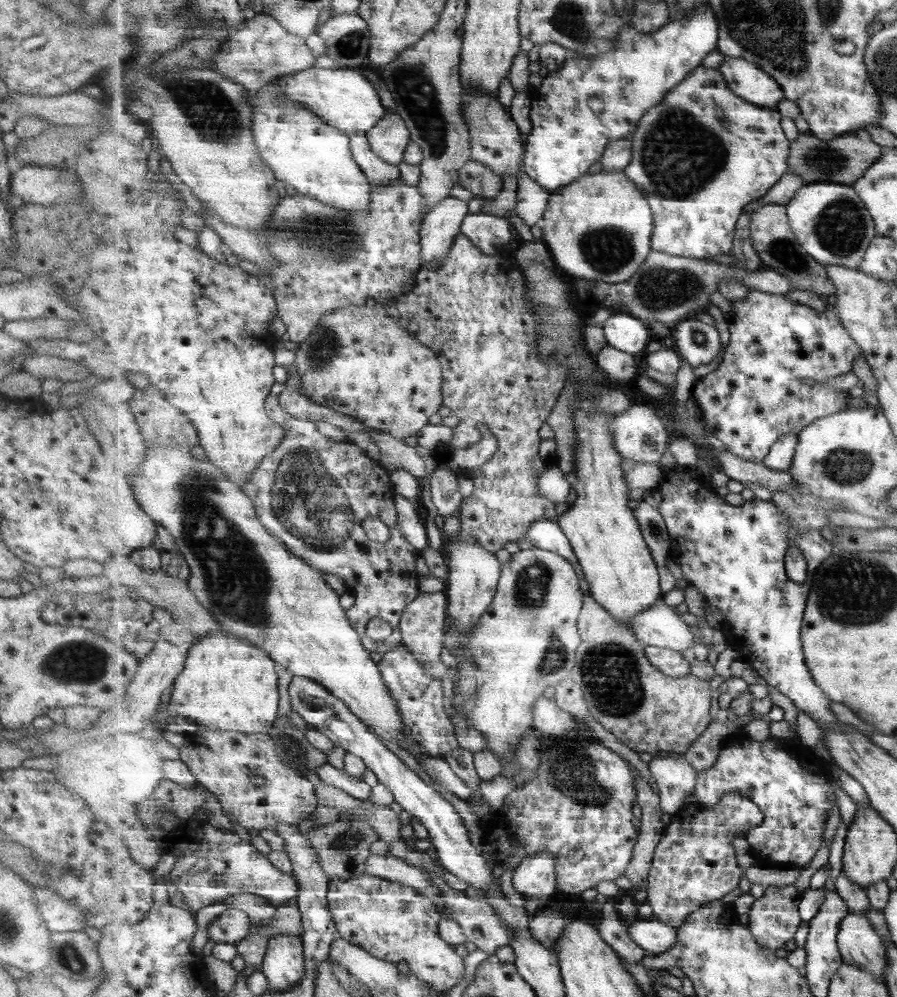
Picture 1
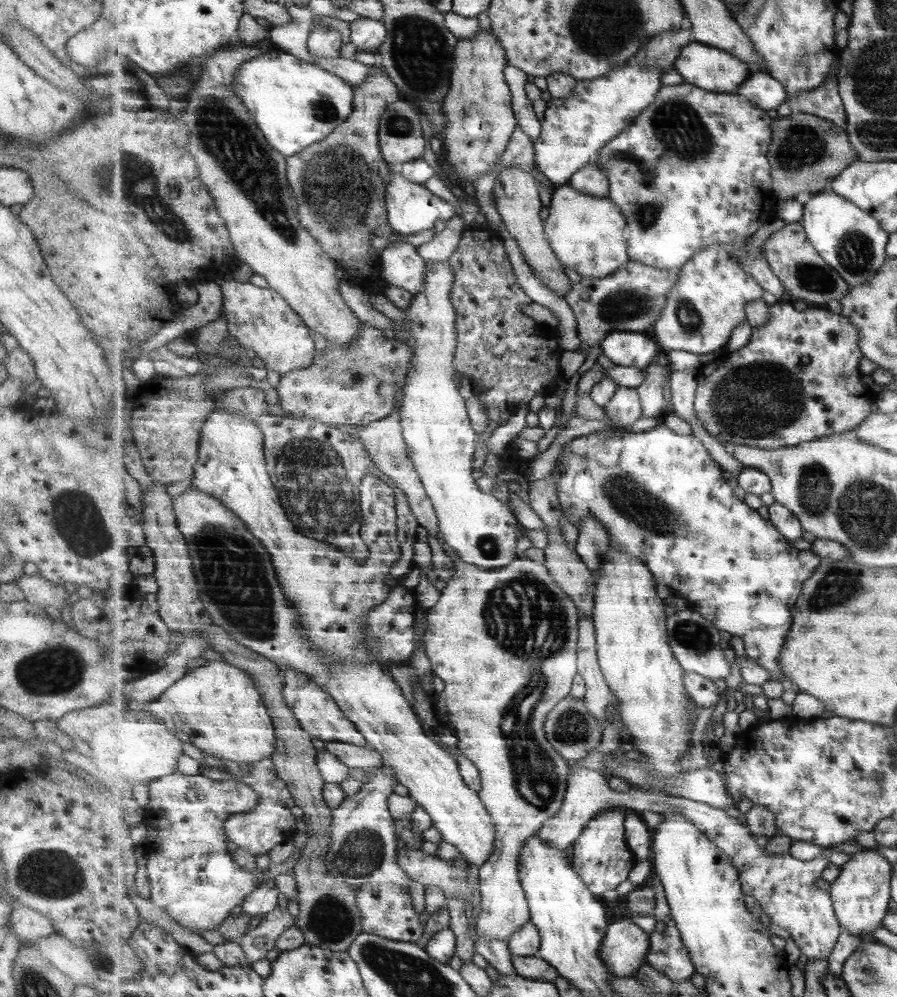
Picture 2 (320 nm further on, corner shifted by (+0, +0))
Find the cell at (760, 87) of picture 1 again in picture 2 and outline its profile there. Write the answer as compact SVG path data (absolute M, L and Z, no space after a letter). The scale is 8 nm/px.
M697 41L689 42L682 48L675 61L675 68L683 82L717 93L737 93L753 73L746 62L735 58L728 51Z

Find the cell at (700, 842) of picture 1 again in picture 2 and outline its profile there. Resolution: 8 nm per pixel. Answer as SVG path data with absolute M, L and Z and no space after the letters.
M673 918L657 922L650 938L652 948L648 961L676 981L689 981L697 972L696 964Z

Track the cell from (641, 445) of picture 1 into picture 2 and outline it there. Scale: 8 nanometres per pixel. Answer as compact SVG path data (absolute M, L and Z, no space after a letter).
M619 387L604 409L613 422L621 424L633 424L643 417L641 397L636 388Z

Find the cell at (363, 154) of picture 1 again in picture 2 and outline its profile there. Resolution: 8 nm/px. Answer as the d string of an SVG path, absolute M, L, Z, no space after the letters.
M391 166L391 181L387 183L387 214L393 231L407 236L415 235L423 230L433 230L435 222L449 220L457 216L455 207L429 192L425 185L414 184L403 177L398 166Z

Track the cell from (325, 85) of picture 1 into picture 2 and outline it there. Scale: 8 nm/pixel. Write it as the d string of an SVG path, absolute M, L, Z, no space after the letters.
M279 48L241 65L232 85L266 140L286 158L322 141L342 125L354 109L354 87L345 79Z

